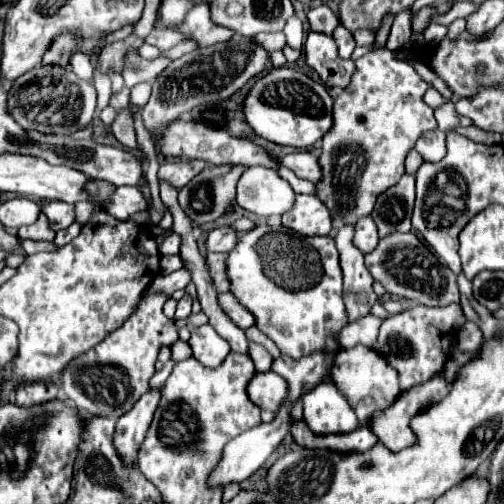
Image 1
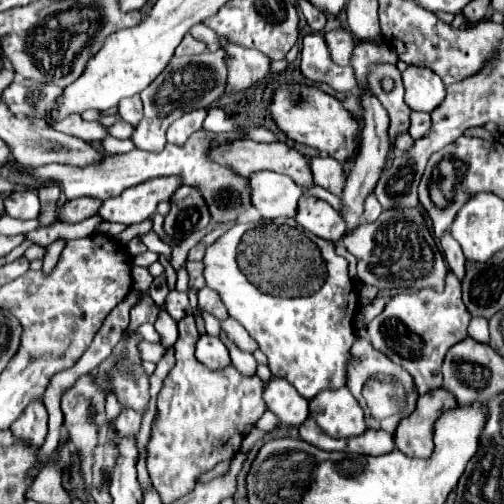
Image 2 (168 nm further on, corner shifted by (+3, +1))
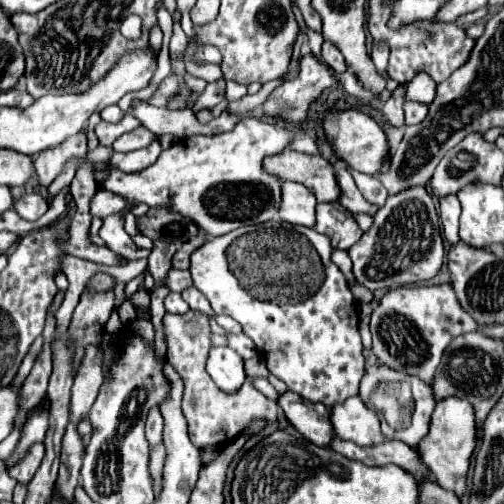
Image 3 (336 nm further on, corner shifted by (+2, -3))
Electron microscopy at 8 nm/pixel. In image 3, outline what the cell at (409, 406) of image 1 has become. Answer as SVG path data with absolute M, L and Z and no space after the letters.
M445 398L443 402L437 402L433 420L431 420L431 430L425 436L425 440L417 446L423 462L429 466L431 474L441 482L443 488L453 490L459 498L465 496L467 490L467 472L469 472L469 462L473 456L473 450L477 446L477 424L475 424L475 414L473 406L461 398Z

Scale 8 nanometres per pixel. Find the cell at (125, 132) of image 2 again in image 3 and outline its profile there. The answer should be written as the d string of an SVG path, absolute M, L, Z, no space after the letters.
M137 128L133 132L127 132L123 134L115 144L113 144L113 150L115 152L129 152L129 150L139 150L139 148L145 148L149 142L155 140L155 134L145 130L145 128Z

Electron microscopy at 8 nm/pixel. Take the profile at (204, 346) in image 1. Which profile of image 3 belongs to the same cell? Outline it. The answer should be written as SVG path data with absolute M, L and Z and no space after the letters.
M211 348L207 372L213 382L225 392L237 392L247 378L243 358L231 348Z

